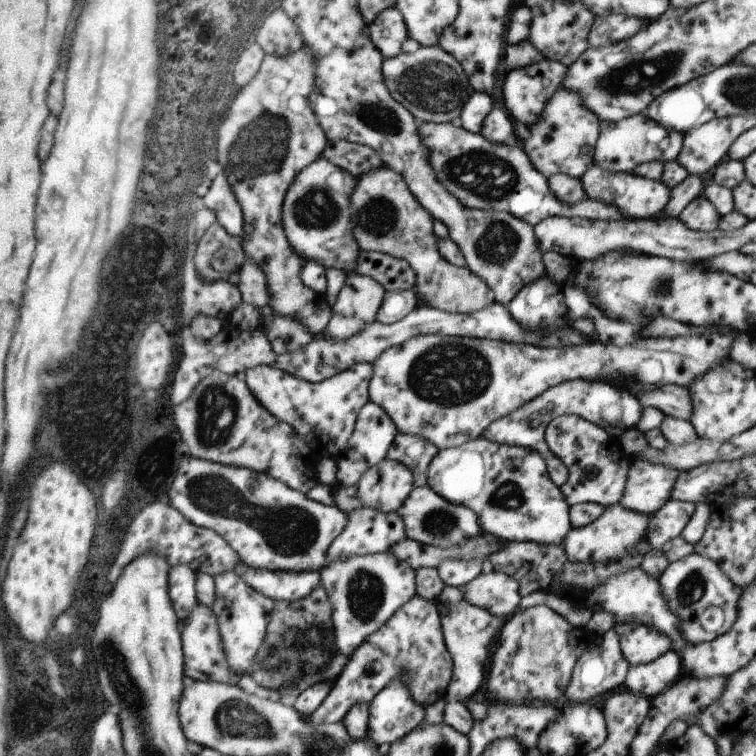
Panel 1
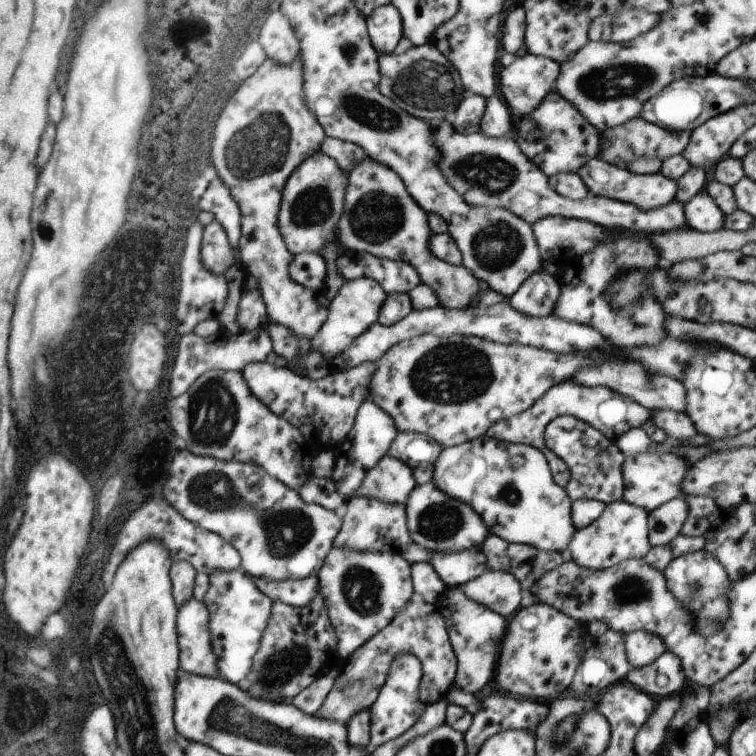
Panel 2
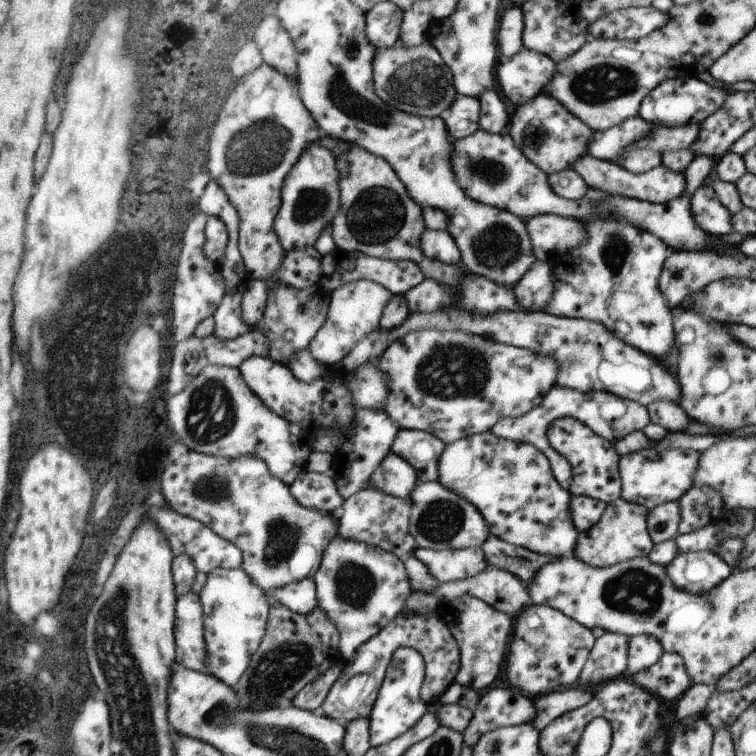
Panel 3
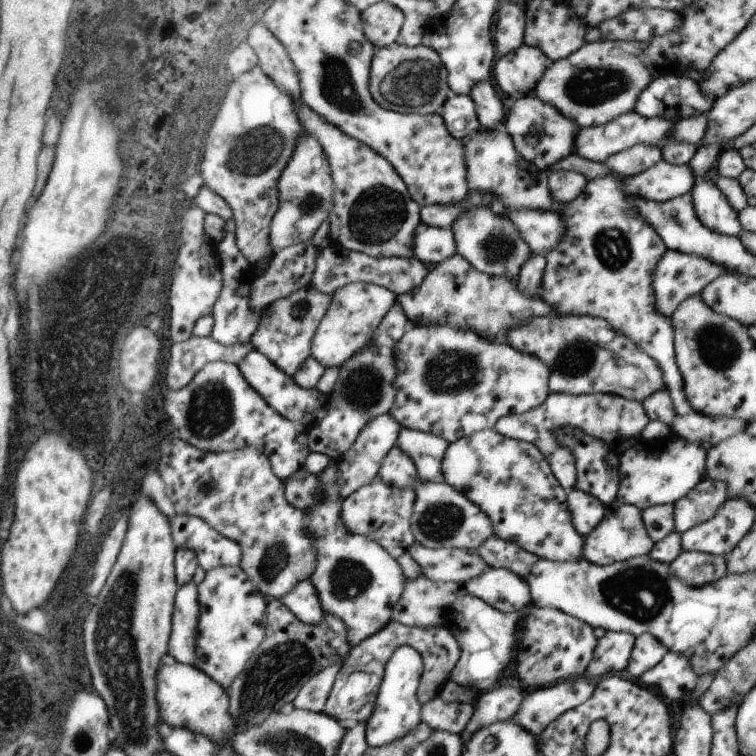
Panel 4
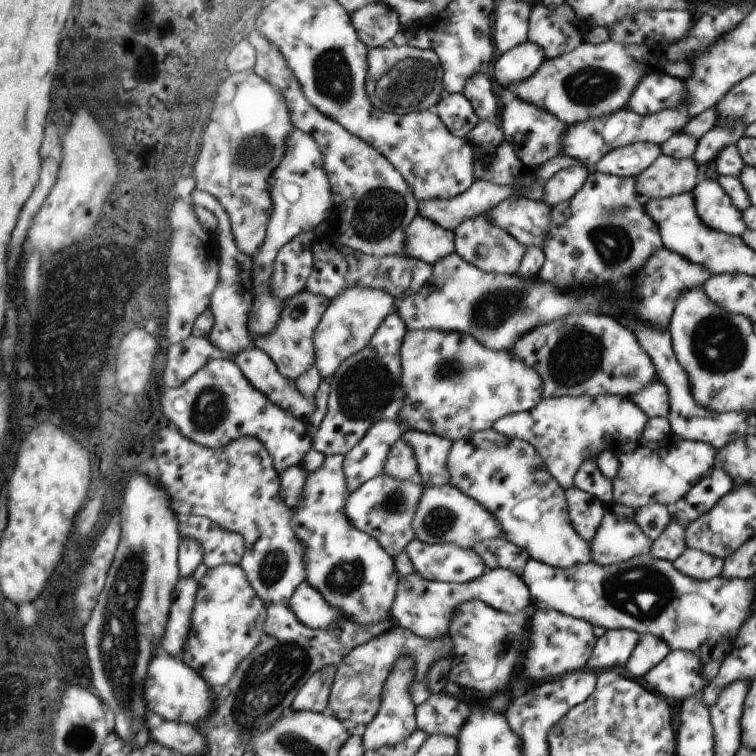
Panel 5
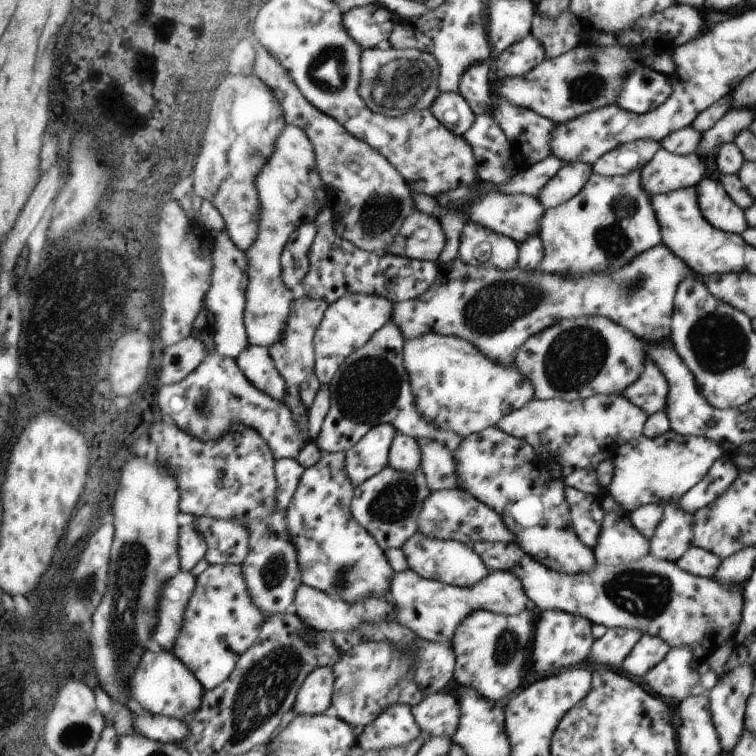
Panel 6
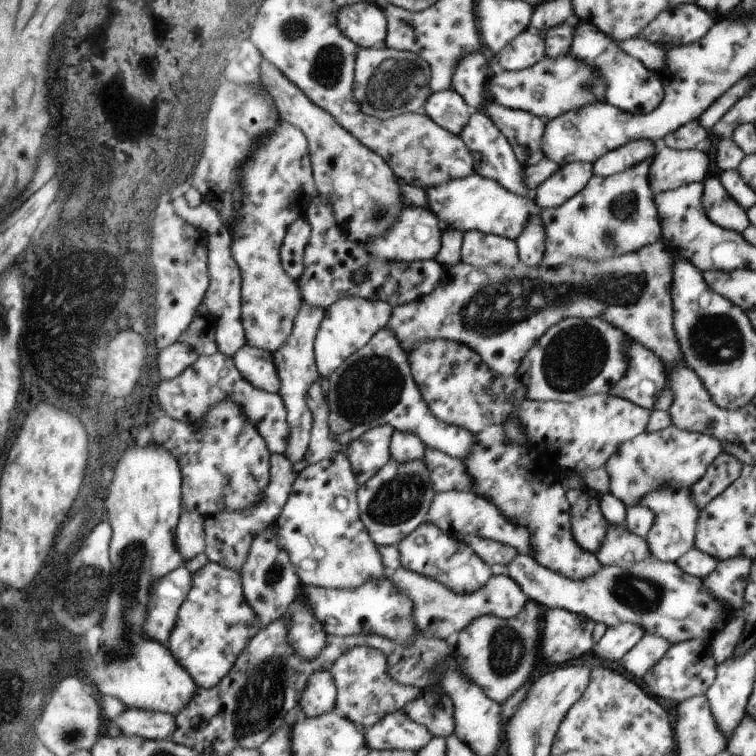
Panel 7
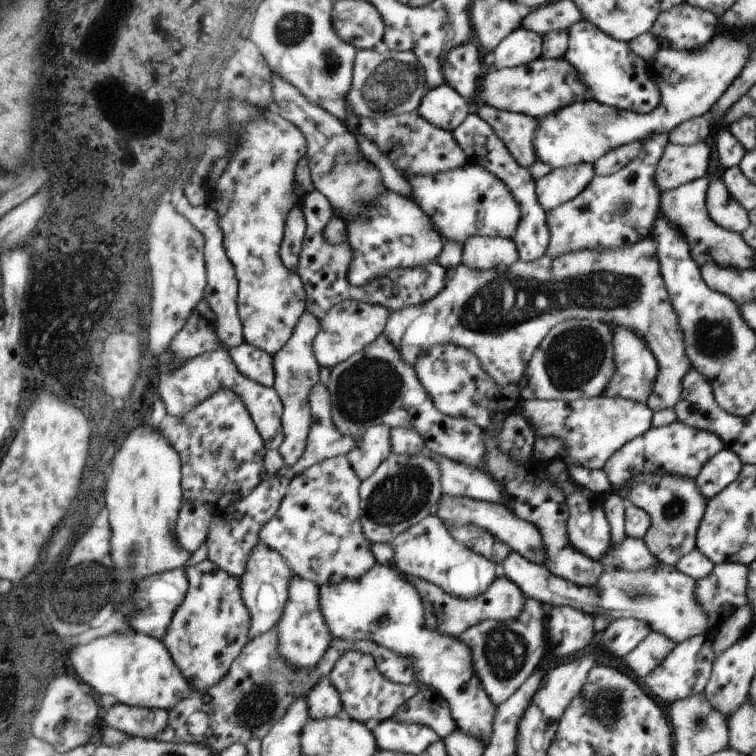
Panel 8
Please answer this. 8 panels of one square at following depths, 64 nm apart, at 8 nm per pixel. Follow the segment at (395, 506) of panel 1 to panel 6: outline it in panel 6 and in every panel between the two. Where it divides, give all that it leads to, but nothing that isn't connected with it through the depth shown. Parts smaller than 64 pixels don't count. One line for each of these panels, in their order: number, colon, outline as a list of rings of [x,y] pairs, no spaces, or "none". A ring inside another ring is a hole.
2: [[[389,454],[369,472],[369,476],[363,482],[361,492],[363,496],[379,498],[379,500],[389,500],[389,502],[399,502],[399,504],[409,504],[409,496],[415,490],[415,470],[397,460],[391,458]]]
3: [[[389,452],[377,472],[371,476],[371,488],[387,492],[395,498],[405,498],[417,488],[419,474],[411,462],[401,458],[399,454]]]
4: [[[395,444],[391,448],[391,452],[385,456],[377,478],[395,488],[405,488],[405,486],[417,488],[419,486],[417,466],[415,466],[413,458],[405,450],[399,448],[399,444]]]
5: [[[401,436],[391,448],[383,472],[385,472],[385,476],[393,476],[393,478],[399,478],[399,480],[419,482],[417,466],[419,464],[417,464],[413,446],[409,446],[409,442]]]
6: [[[397,434],[389,450],[389,466],[399,472],[415,472],[421,466],[421,446],[415,438]]]

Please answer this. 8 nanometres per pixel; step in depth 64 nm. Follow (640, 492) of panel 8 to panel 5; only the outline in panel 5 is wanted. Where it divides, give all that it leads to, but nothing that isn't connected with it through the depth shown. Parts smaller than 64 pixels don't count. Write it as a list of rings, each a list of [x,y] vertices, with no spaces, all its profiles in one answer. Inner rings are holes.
[[[671,514],[671,522],[665,526],[661,536],[653,540],[649,554],[657,560],[675,562],[685,550],[687,550],[687,526],[679,518],[673,518]]]

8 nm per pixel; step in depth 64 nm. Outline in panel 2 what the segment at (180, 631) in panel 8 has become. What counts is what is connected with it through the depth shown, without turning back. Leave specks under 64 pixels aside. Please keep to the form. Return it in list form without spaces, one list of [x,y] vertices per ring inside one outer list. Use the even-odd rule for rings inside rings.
[[[211,570],[201,602],[205,610],[209,610],[209,644],[213,648],[213,660],[217,662],[217,678],[235,686],[249,672],[251,656],[257,652],[263,630],[271,620],[273,602],[243,570]]]

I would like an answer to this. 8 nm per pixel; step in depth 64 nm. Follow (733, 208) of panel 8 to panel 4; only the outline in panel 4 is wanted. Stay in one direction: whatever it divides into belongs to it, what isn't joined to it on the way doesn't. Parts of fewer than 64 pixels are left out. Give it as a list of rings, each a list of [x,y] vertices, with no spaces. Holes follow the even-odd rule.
[[[699,180],[697,188],[691,192],[691,200],[697,220],[707,230],[729,238],[739,238],[745,232],[745,226],[741,226],[741,216],[729,206],[721,188],[711,180]]]

